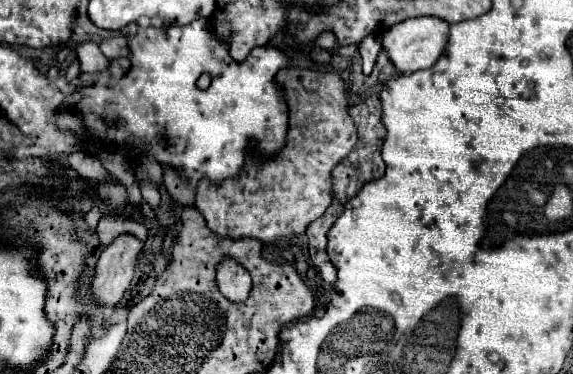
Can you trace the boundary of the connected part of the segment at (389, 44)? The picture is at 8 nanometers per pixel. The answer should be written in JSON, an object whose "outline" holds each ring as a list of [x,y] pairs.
{"outline":[[[436,16],[411,18],[404,20],[402,24],[396,24],[394,28],[388,28],[382,34],[382,46],[384,50],[388,50],[394,66],[400,72],[416,72],[434,66],[448,44],[448,32],[450,24],[446,24],[446,20],[438,20]]]}

